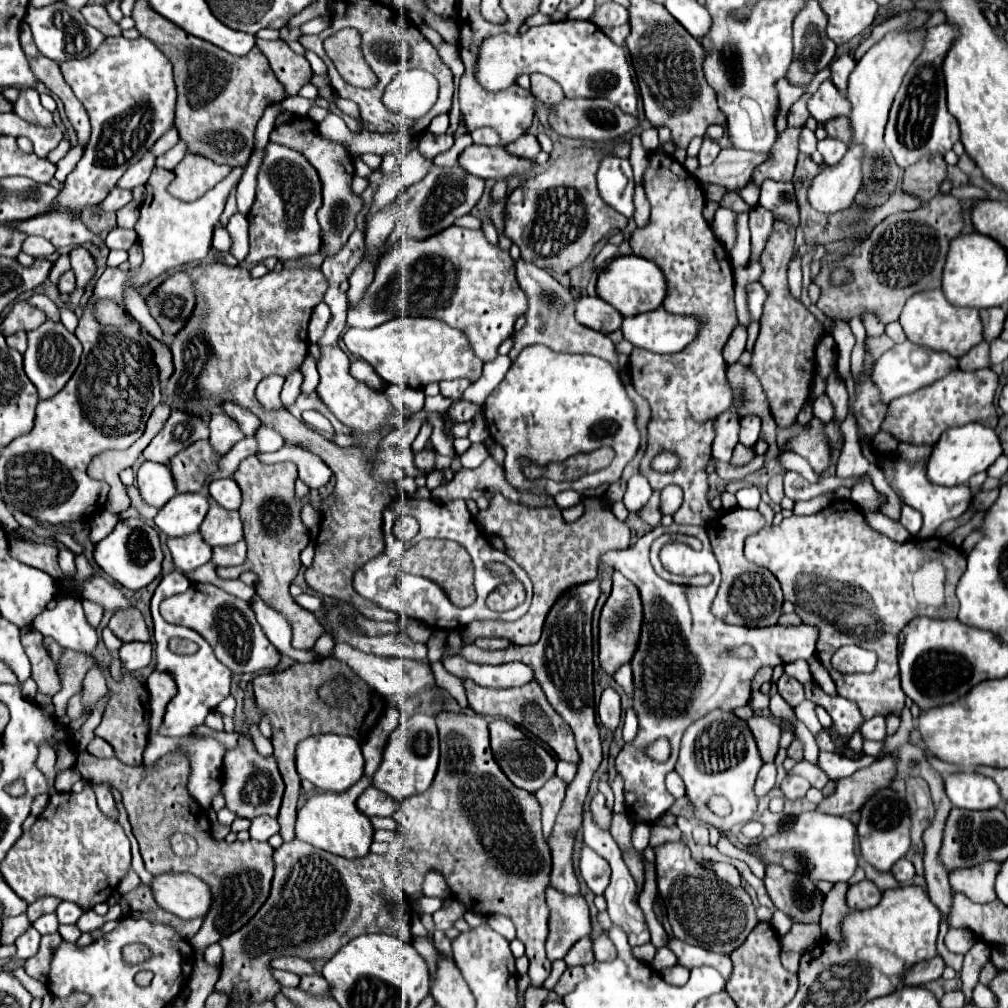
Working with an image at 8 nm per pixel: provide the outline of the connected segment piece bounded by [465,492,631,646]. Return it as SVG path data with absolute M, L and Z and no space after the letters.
M501 492L489 500L489 508L481 510L475 516L475 522L483 534L497 534L503 538L509 556L527 572L533 582L533 602L525 616L517 622L479 622L475 620L465 628L467 642L473 642L479 636L499 636L507 638L511 644L535 644L541 636L545 616L557 596L569 586L595 580L601 556L611 550L623 550L630 546L631 532L625 522L617 520L607 512L599 498L585 498L585 514L575 522L565 522L557 506L529 508L523 504L509 502Z

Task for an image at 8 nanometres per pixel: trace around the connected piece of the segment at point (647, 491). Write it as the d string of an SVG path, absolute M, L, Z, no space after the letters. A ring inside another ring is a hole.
M633 476L627 484L627 492L625 492L625 506L629 512L637 512L639 508L643 508L647 504L647 500L651 498L651 486L643 476Z

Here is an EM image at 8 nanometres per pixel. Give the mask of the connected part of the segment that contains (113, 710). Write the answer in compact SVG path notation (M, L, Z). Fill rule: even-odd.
M105 670L105 676L107 676L107 686L113 690L113 696L109 700L109 706L104 712L101 723L95 729L95 735L107 740L115 748L115 754L119 760L123 760L125 764L131 764L131 766L139 766L143 748L147 744L147 732L149 732L149 692L143 682L139 682L137 678L133 678L129 674L123 676L121 684L117 684L109 676L107 670Z

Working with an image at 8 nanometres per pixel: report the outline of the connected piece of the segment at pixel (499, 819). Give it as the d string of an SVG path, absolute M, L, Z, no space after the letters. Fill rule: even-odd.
M439 714L437 728L441 738L441 760L433 784L427 792L403 800L393 814L397 820L397 836L403 842L403 856L399 862L399 884L407 896L421 890L423 872L439 870L451 894L473 912L483 916L505 914L515 922L517 938L525 944L525 956L529 958L529 986L541 988L551 972L551 962L545 956L549 906L545 902L545 888L549 886L551 852L541 834L541 806L537 798L525 790L513 786L501 772L489 746L487 720L479 714Z

